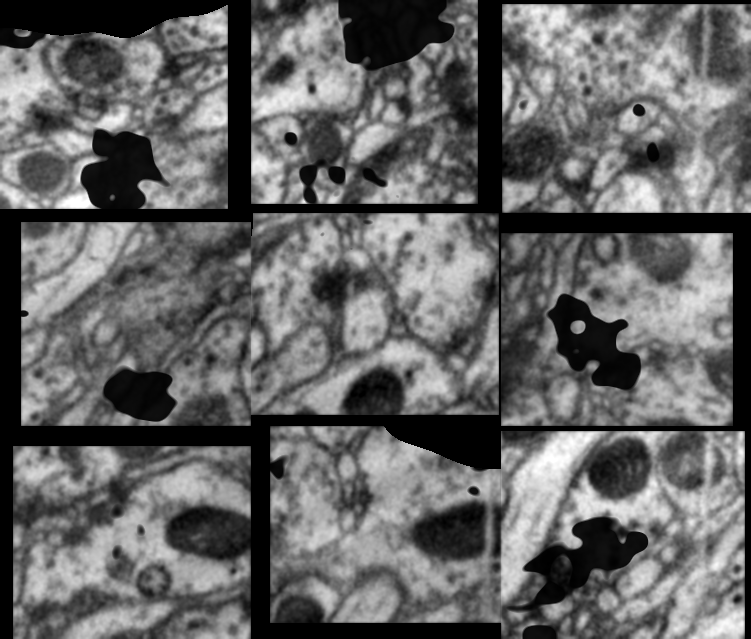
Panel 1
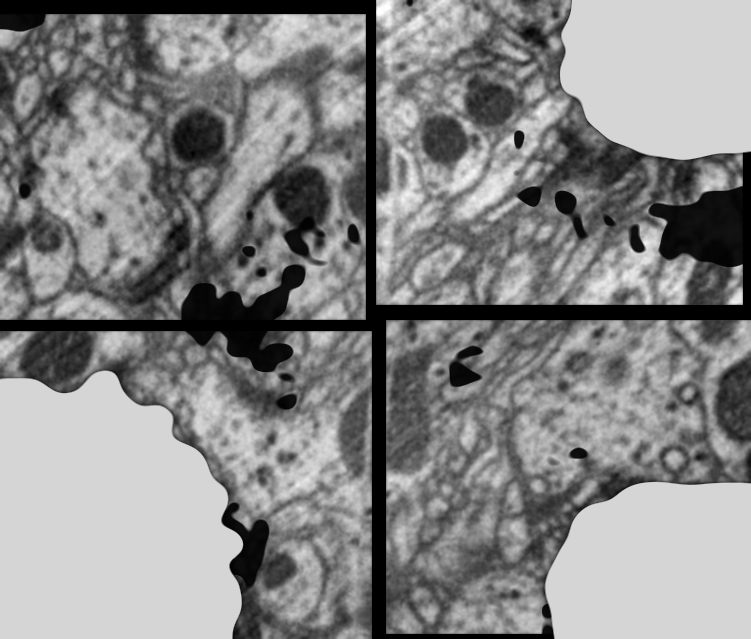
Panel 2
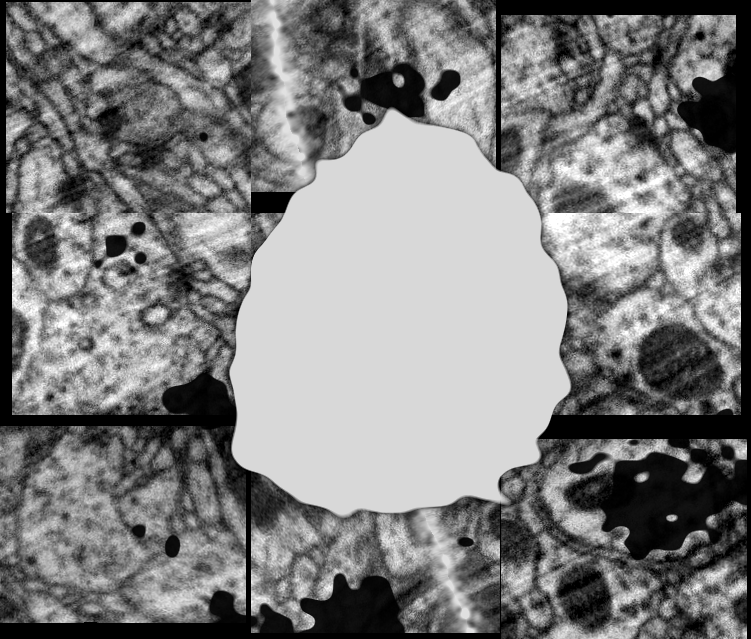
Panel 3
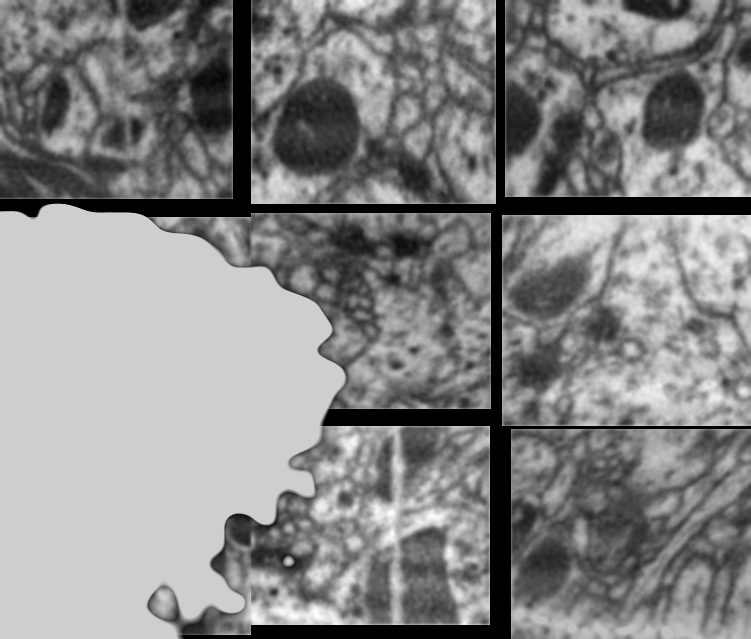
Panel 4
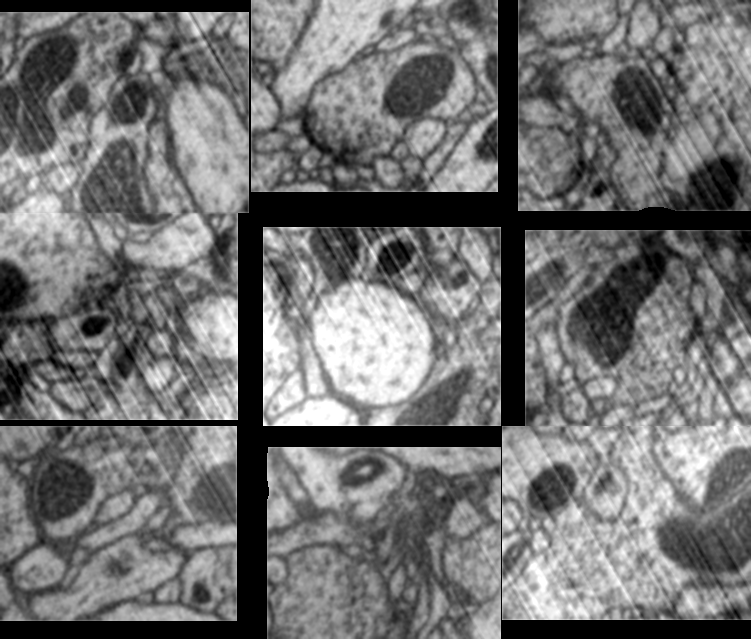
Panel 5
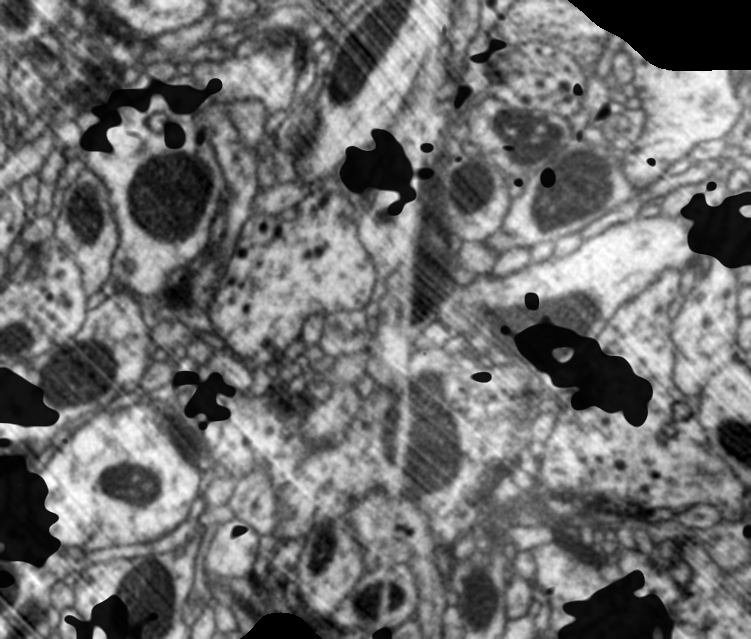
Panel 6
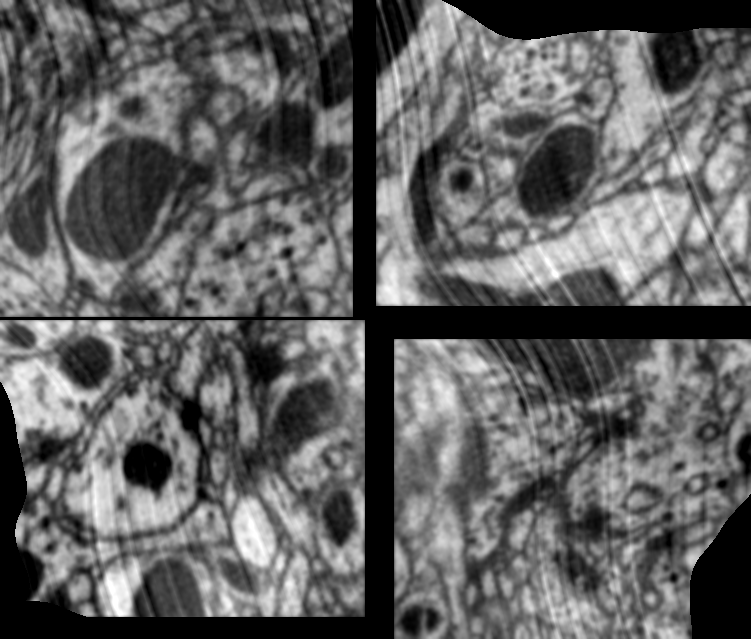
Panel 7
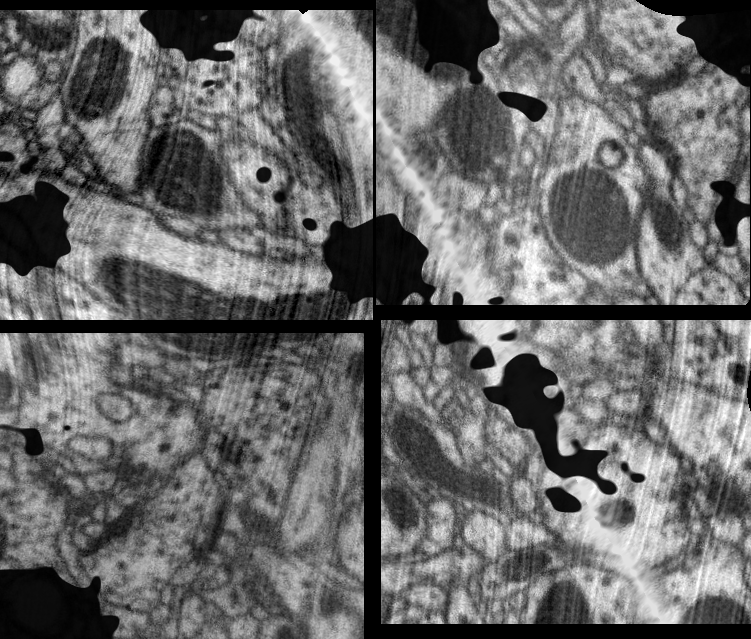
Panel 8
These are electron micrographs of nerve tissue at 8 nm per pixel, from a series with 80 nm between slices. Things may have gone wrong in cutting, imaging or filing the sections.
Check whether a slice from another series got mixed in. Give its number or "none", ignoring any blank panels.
5

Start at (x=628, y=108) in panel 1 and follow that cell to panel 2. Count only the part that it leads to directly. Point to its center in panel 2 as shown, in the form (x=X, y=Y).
(x=292, y=517)

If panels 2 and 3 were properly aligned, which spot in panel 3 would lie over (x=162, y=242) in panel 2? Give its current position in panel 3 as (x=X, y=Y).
(x=553, y=243)

